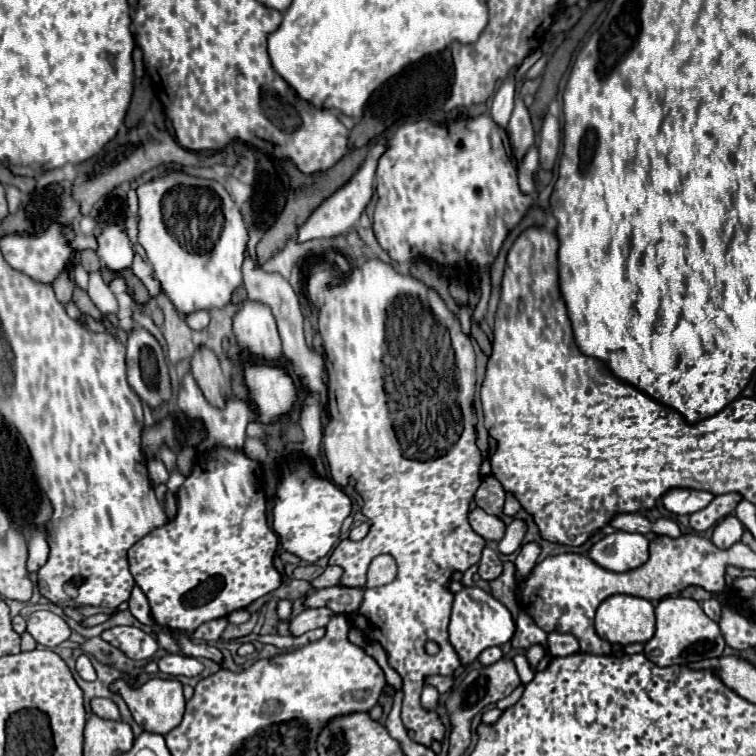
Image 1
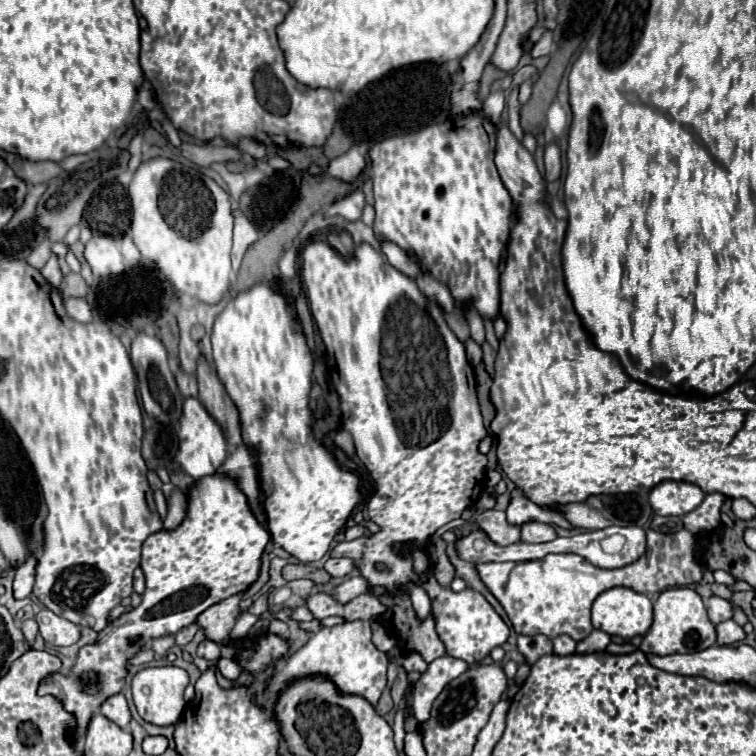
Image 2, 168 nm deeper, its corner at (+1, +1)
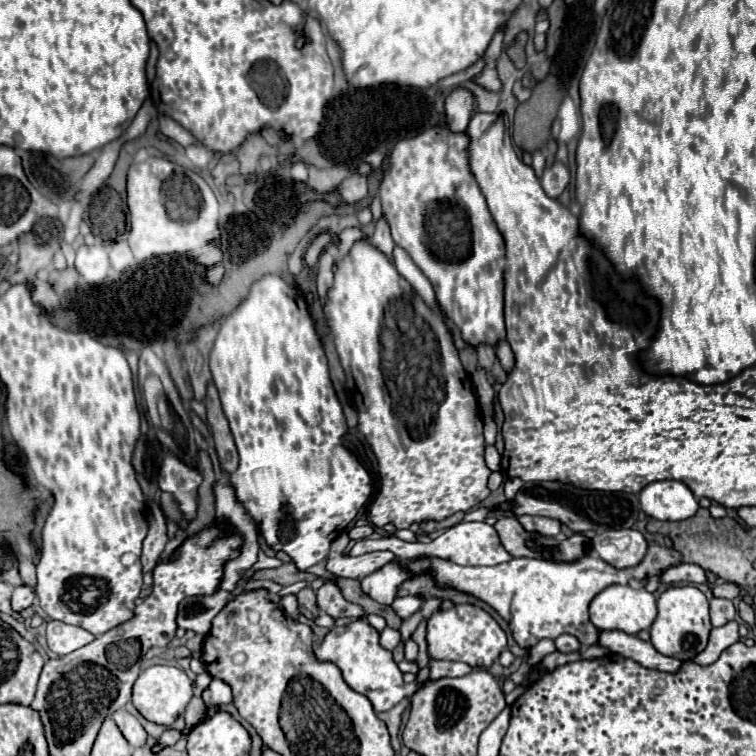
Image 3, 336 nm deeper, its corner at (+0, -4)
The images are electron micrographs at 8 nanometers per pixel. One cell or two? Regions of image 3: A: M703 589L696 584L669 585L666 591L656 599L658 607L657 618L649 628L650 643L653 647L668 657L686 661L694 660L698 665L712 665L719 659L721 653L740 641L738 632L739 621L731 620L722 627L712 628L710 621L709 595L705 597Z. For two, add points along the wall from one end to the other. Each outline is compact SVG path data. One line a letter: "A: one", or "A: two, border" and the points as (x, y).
A: two, border (711, 627), (706, 644), (694, 659)

